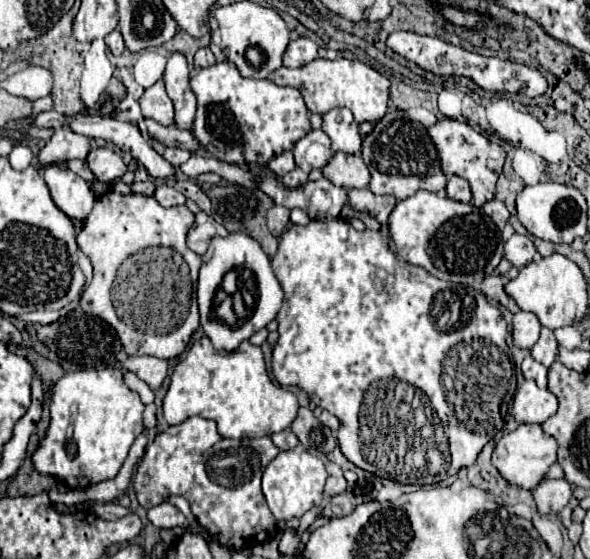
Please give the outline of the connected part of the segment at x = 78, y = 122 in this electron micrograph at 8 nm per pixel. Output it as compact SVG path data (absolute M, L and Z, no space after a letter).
M45 111L45 113L41 113L37 119L35 119L35 123L33 125L37 125L37 127L53 127L53 129L57 129L57 127L61 127L61 125L69 125L75 133L81 133L81 135L87 135L87 137L93 137L93 139L105 139L105 141L111 141L111 143L115 143L117 147L121 147L123 151L127 151L127 153L131 153L145 169L147 169L147 173L153 177L153 179L171 179L171 177L175 177L175 167L169 163L169 161L165 161L151 145L149 145L149 141L145 141L143 139L143 135L139 133L139 129L135 127L135 125L131 125L131 123L125 123L125 121L119 121L119 119L101 119L101 117L89 117L89 115L85 115L85 113L79 113L79 115L73 115L73 117L65 117L65 115L57 115L55 111Z

